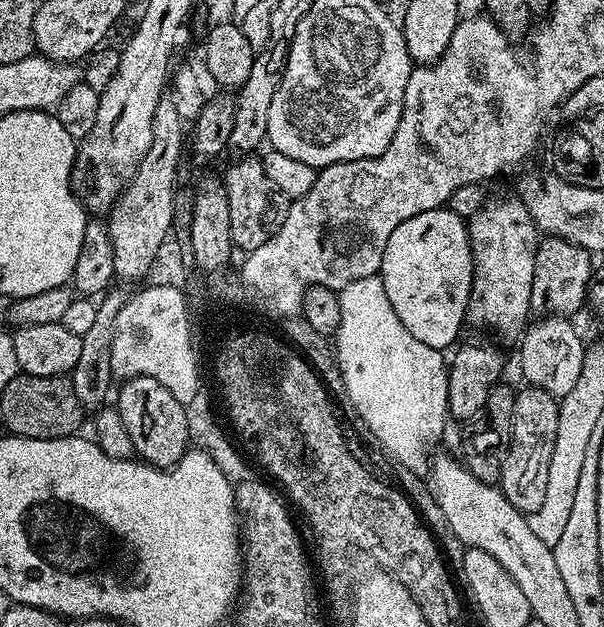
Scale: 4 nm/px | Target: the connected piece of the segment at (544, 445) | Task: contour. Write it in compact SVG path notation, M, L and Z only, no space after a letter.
M525 386L522 389L515 398L513 441L505 455L499 487L515 510L528 514L539 510L543 498L547 498L547 474L551 470L551 454L555 451L555 434L559 431L559 400L542 388Z

